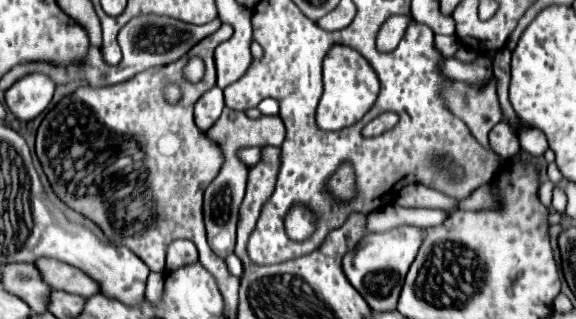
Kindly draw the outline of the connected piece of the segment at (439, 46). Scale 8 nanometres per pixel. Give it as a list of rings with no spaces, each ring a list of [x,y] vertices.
[[[435,35],[434,38],[435,48],[444,56],[444,57],[453,57],[457,50],[460,47],[455,36],[444,36],[444,35]]]

